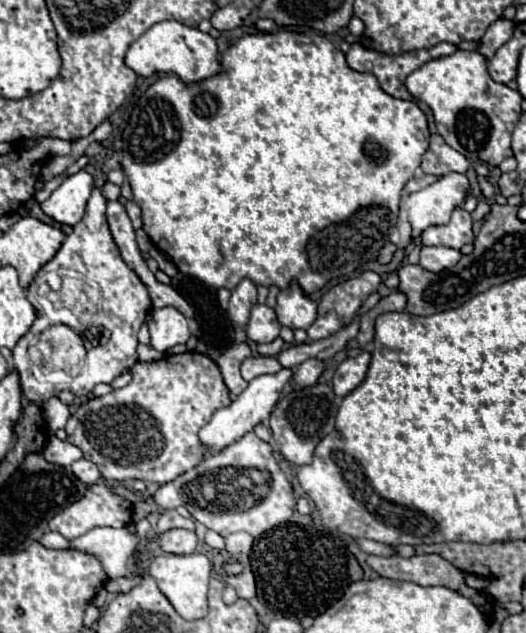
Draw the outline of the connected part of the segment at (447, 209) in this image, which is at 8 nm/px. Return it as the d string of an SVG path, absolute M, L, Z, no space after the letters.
M447 173L433 185L411 193L403 201L411 223L411 241L421 245L421 233L431 225L445 225L451 211L459 207L469 193L469 181L463 173Z

